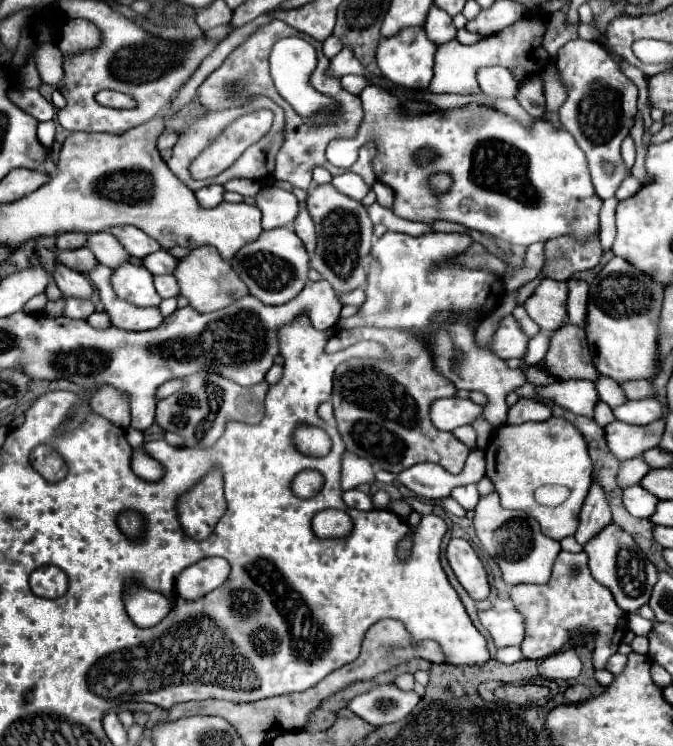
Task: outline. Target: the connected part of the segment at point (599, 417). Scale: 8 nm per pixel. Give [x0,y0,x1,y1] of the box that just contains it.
[594,400,615,427]

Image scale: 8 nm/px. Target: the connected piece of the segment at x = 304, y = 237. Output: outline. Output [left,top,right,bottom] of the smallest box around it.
[291,209,315,255]

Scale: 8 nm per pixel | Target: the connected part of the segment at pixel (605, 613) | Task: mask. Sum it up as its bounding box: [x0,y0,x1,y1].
[511,551,627,669]

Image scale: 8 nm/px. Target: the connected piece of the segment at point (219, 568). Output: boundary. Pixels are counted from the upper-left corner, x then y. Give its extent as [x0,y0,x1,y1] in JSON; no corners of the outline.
[179,557,230,599]

